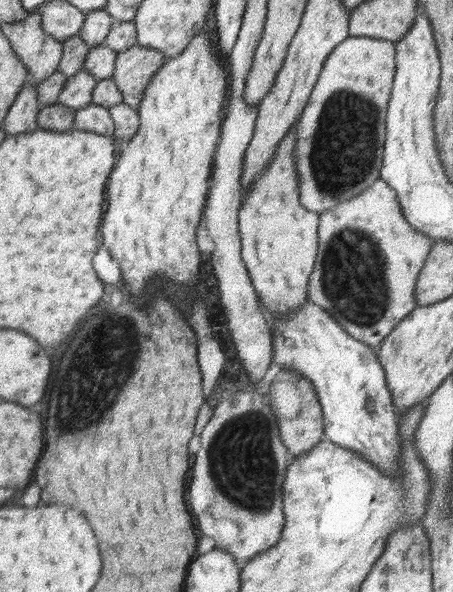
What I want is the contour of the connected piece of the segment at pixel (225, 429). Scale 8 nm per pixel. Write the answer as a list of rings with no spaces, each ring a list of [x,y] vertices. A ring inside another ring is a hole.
[[[257,392],[226,394],[214,407],[212,417],[200,433],[201,447],[194,455],[192,481],[189,482],[189,504],[196,514],[200,531],[214,539],[215,547],[231,553],[244,565],[258,553],[279,542],[285,524],[282,486],[286,468],[292,463],[288,448],[280,437],[277,417],[266,406],[265,397]]]

